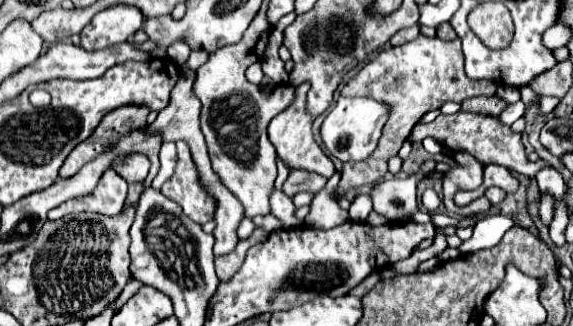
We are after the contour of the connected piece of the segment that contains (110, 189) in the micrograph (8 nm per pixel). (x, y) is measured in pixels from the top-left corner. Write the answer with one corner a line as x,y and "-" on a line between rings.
108,169
96,189
90,195
68,199
60,207
50,209
48,219
60,219
70,213
80,213
80,211
96,211
96,213
106,213
106,215
116,215
124,209
127,199
128,184
127,182
112,169

